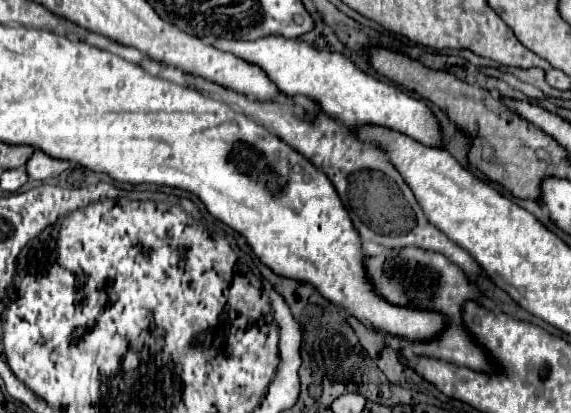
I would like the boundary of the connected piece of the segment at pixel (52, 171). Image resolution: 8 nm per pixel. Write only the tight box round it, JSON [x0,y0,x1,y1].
[27,150,69,180]

